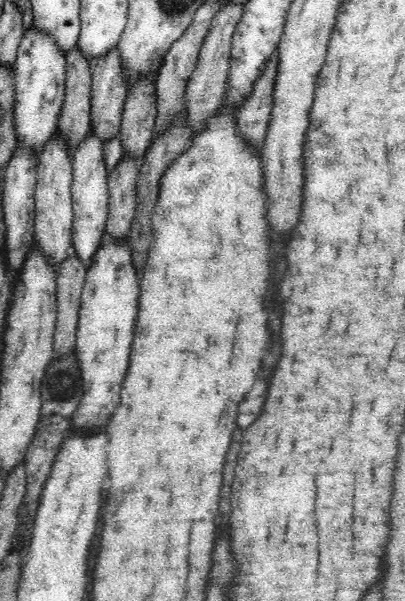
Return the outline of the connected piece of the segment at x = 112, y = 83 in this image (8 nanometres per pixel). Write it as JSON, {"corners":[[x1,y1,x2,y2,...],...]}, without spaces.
{"corners":[[118,45,111,49,107,56,102,60,98,60,92,67,92,82,91,82,91,132,100,137,102,143,111,141,113,137,117,137,122,124,122,115,126,98,128,97,128,88,126,80,123,80,122,61,118,52]]}

